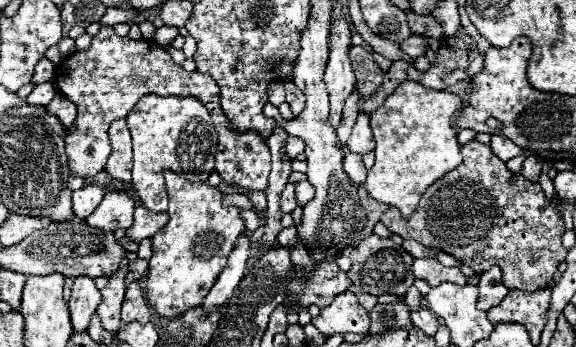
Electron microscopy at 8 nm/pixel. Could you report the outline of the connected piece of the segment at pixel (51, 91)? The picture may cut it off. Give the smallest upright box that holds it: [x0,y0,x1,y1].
[28,80,58,106]

